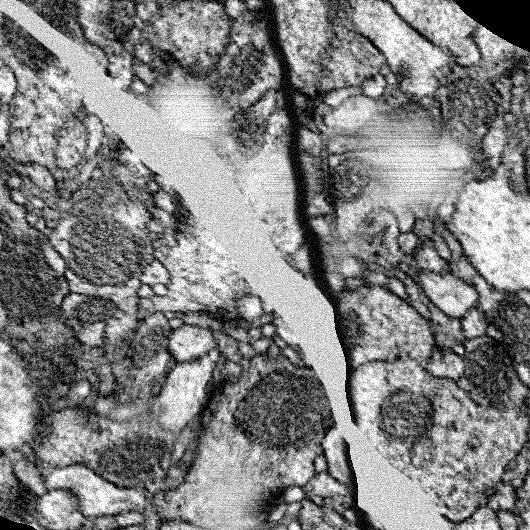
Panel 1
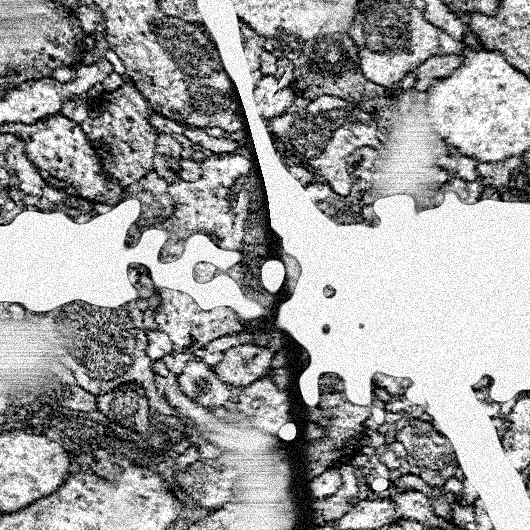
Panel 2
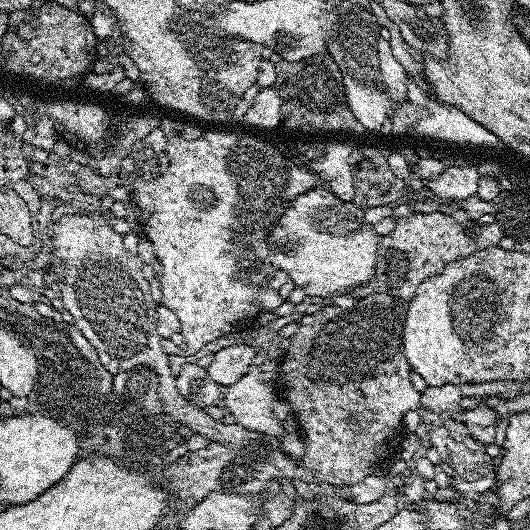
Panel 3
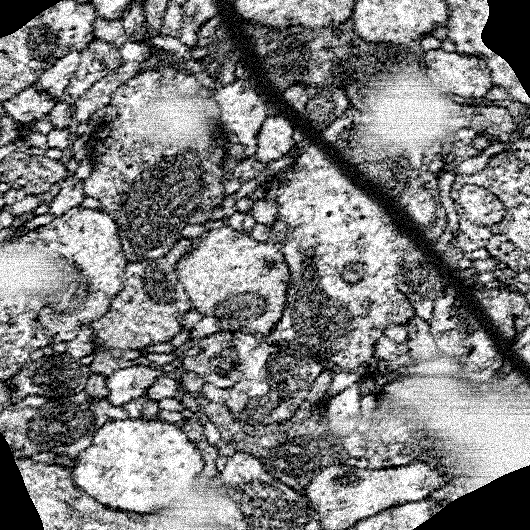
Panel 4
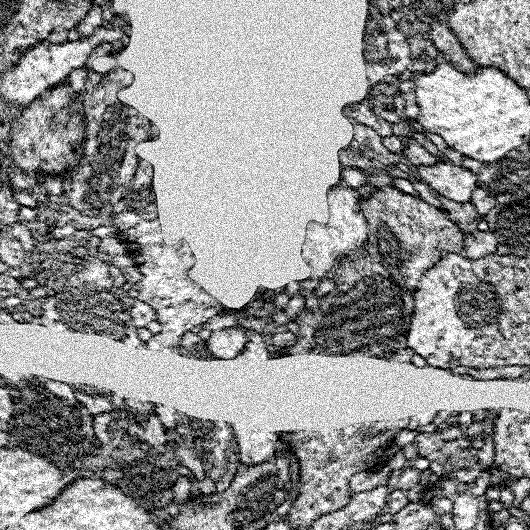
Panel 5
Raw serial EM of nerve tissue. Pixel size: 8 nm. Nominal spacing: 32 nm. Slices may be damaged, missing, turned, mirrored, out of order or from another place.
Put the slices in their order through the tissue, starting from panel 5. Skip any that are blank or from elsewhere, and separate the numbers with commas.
5, 1, 4, 3, 2

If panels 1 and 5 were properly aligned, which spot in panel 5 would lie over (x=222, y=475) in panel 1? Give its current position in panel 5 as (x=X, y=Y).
(x=329, y=459)

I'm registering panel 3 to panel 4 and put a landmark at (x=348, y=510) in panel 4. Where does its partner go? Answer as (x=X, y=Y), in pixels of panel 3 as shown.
(x=293, y=9)

